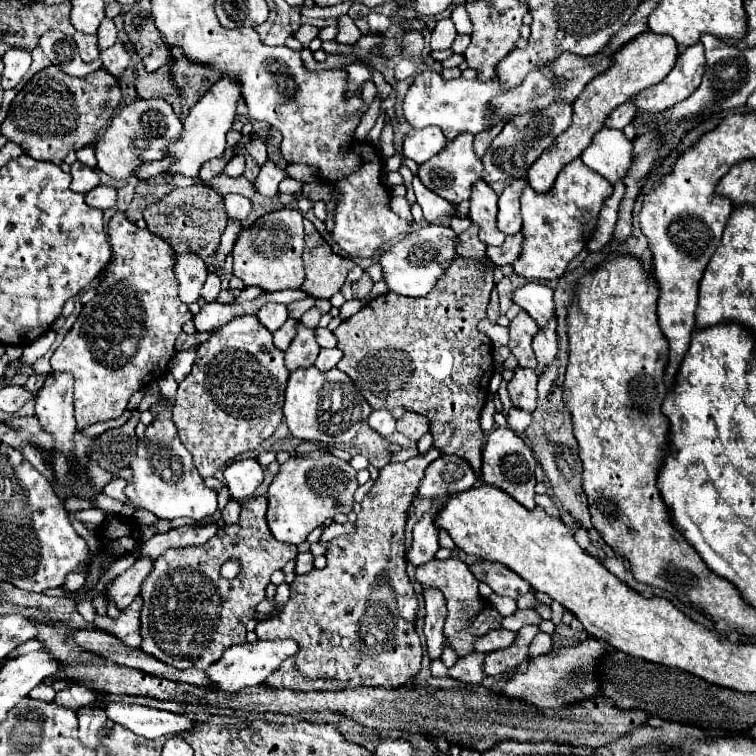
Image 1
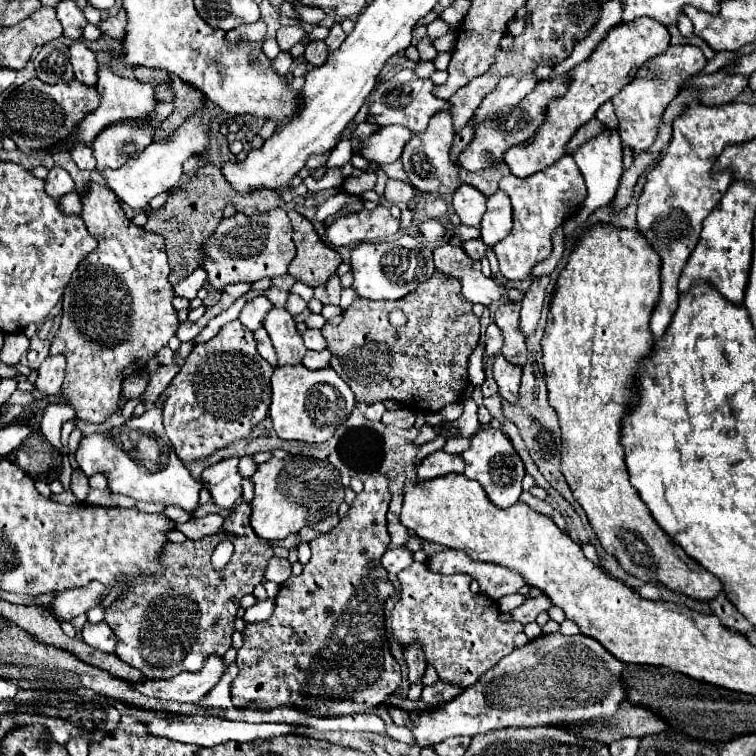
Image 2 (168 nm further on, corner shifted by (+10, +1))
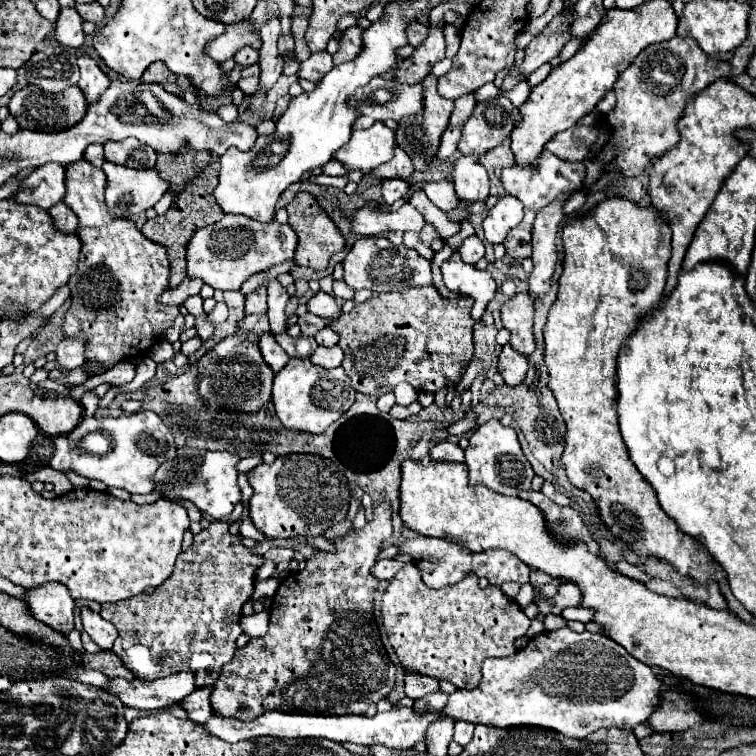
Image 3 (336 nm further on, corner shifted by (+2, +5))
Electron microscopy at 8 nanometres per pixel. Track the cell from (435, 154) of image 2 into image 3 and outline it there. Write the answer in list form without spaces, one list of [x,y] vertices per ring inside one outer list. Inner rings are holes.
[[[432,74],[426,76],[422,80],[422,84],[424,84],[424,114],[410,116],[410,118],[402,120],[402,122],[408,122],[408,124],[400,124],[398,130],[396,130],[396,142],[412,158],[412,164],[414,164],[416,170],[428,170],[428,166],[432,162],[436,162],[440,138],[444,134],[444,128],[448,128],[448,120],[450,120],[450,114],[452,114],[452,108],[454,108],[452,100],[442,98],[436,92],[436,78]]]

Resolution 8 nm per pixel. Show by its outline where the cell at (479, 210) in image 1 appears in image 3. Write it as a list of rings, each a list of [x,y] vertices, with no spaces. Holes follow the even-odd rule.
[[[458,156],[454,168],[454,188],[460,200],[476,202],[486,200],[488,194],[488,172],[474,156]]]

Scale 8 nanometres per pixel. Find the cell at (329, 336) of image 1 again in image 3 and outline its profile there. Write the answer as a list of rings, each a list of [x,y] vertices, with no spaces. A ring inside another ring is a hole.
[[[330,326],[328,328],[322,328],[314,338],[316,338],[316,342],[320,346],[336,346],[338,344],[338,334]]]

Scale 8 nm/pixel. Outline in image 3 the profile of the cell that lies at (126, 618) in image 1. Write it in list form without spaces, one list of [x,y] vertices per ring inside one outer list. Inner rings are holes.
[[[82,608],[82,624],[84,630],[90,634],[90,638],[102,648],[102,650],[110,650],[118,632],[116,626],[108,620],[104,620],[100,614],[92,612],[90,608]]]

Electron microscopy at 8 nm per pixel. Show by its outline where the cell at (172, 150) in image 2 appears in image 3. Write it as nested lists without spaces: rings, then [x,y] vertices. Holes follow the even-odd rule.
[[[104,162],[104,172],[108,176],[106,204],[114,216],[136,216],[152,208],[168,190],[168,180],[164,180],[156,168],[132,170]]]

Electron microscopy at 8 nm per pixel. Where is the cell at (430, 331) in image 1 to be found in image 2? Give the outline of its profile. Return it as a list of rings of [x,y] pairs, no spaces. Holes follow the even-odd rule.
[[[434,272],[430,280],[426,280],[424,284],[420,284],[416,290],[412,290],[412,294],[406,294],[404,298],[396,300],[396,302],[376,302],[376,300],[366,300],[366,298],[356,298],[352,302],[352,306],[344,312],[344,320],[338,324],[338,326],[332,326],[332,324],[324,324],[322,328],[322,336],[326,338],[328,342],[328,350],[332,352],[332,360],[330,360],[330,366],[338,372],[338,376],[352,388],[354,396],[358,402],[362,404],[372,404],[372,402],[384,402],[384,400],[396,400],[400,404],[404,404],[406,408],[412,408],[414,412],[438,412],[440,408],[444,408],[446,404],[452,404],[452,402],[460,402],[462,400],[462,394],[464,394],[464,388],[468,386],[468,358],[472,354],[472,350],[478,346],[478,338],[480,338],[480,322],[478,318],[474,316],[472,312],[472,304],[468,304],[468,300],[464,300],[462,296],[462,290],[460,290],[460,284],[456,284],[456,280],[448,280],[446,276],[440,276],[440,272]],[[394,308],[400,308],[406,316],[408,316],[408,322],[406,326],[400,326],[400,328],[394,328],[390,322],[388,322],[388,314],[390,310]],[[392,378],[400,378],[402,384],[398,388],[394,388],[390,382]]]

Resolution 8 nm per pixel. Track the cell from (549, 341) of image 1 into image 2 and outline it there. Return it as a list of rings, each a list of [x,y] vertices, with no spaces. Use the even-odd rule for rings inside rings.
[[[540,276],[534,278],[530,288],[524,292],[522,298],[522,310],[520,310],[520,326],[522,332],[526,336],[530,336],[536,330],[536,324],[540,320],[540,312],[542,312],[542,302],[544,302],[544,290],[550,282],[550,276]]]

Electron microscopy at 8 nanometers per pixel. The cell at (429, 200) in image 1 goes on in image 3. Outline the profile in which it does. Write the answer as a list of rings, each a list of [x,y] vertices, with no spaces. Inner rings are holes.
[[[394,178],[394,180],[384,180],[384,182],[382,182],[382,196],[384,196],[384,202],[386,202],[388,206],[392,206],[392,204],[394,204],[398,198],[402,198],[406,192],[408,192],[408,182],[404,182],[404,180]]]

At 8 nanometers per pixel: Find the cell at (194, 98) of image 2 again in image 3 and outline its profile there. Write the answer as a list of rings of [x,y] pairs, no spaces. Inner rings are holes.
[[[184,146],[176,154],[158,154],[156,168],[160,170],[160,176],[170,182],[170,190],[180,194],[186,184],[211,163],[211,156],[208,152],[192,152],[192,148]]]

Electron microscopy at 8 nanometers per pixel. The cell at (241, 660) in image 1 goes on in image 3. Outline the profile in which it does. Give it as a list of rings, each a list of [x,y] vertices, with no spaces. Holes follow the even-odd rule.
[[[180,672],[158,680],[124,680],[114,678],[108,692],[116,694],[126,706],[132,708],[168,708],[182,702],[188,694],[196,690],[196,674]]]

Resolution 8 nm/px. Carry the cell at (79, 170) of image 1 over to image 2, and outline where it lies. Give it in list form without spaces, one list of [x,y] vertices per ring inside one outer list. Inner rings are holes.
[[[54,166],[54,168],[48,170],[46,186],[44,186],[44,188],[46,188],[48,196],[52,196],[52,198],[62,198],[64,194],[68,194],[68,192],[74,190],[74,182],[72,182],[72,178],[70,178],[70,174],[68,174],[66,170]]]

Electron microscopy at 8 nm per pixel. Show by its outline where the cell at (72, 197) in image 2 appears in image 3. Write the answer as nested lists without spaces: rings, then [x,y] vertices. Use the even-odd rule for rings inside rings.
[[[64,202],[52,206],[52,208],[48,210],[48,214],[54,218],[56,226],[58,226],[62,232],[76,232],[76,228],[78,228],[78,216],[76,216]]]

